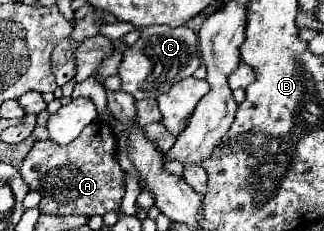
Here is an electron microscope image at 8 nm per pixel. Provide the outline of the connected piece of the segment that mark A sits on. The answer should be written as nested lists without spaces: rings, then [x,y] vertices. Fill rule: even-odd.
[[[94,121],[82,129],[78,139],[68,145],[58,145],[54,141],[36,141],[20,167],[22,179],[28,183],[30,191],[40,191],[40,213],[42,215],[106,215],[120,211],[120,201],[126,193],[126,173],[116,161],[116,137],[106,121]]]

